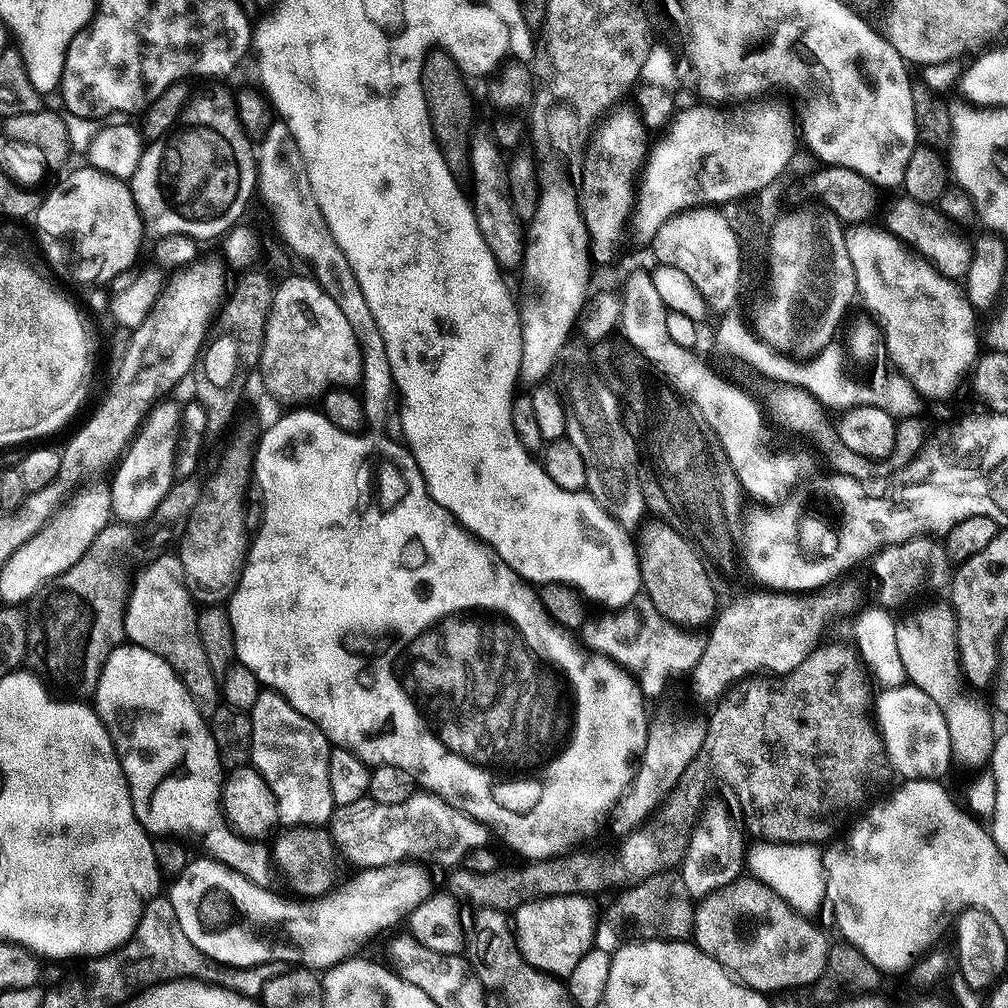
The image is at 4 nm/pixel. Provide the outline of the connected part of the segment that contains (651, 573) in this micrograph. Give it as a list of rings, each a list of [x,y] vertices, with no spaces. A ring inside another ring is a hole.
[[[649,520],[641,523],[636,534],[637,560],[644,594],[654,604],[659,614],[666,617],[669,622],[685,628],[700,628],[704,623],[707,625],[715,617],[718,608],[718,604],[716,606],[718,590],[710,582],[701,559],[697,557],[696,551],[690,546],[688,540],[679,533],[679,529],[669,521]]]

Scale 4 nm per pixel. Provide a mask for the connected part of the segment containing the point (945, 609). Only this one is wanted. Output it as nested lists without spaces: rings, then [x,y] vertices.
[[[934,602],[916,609],[903,619],[897,621],[896,641],[899,655],[904,663],[909,683],[916,686],[931,698],[942,711],[942,716],[948,726],[953,761],[964,768],[983,769],[992,758],[995,744],[996,729],[994,730],[994,717],[991,707],[985,700],[972,690],[968,690],[964,679],[963,664],[960,663],[960,648],[956,634],[956,614],[949,603]]]

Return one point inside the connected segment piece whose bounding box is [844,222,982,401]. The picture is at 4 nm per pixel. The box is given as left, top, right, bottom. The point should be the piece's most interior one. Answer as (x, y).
(928, 325)

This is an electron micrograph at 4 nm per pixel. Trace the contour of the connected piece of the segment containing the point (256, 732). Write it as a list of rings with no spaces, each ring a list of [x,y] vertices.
[[[262,690],[258,702],[250,709],[252,717],[251,767],[257,768],[266,778],[270,790],[278,802],[280,824],[284,826],[324,826],[331,821],[336,808],[334,794],[330,794],[330,754],[332,748],[328,735],[310,718],[298,714],[286,698],[271,690]]]

